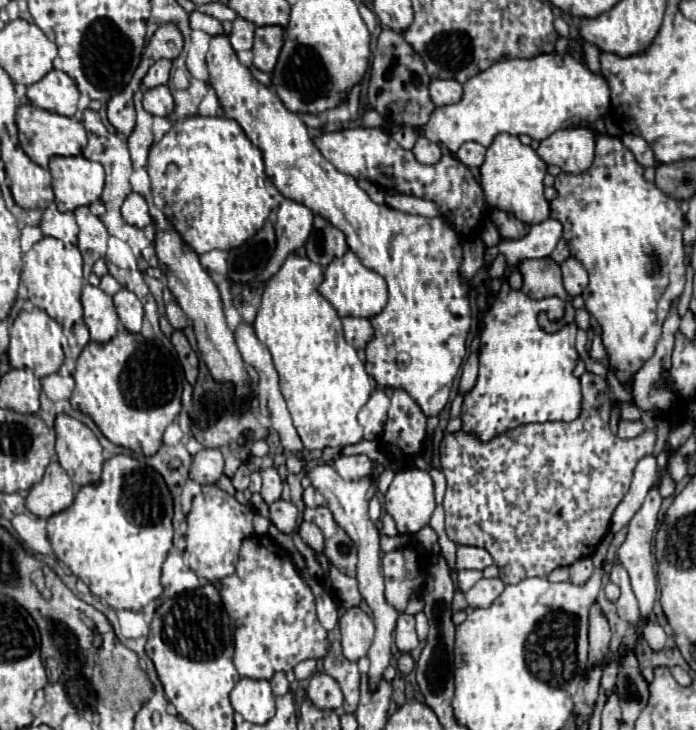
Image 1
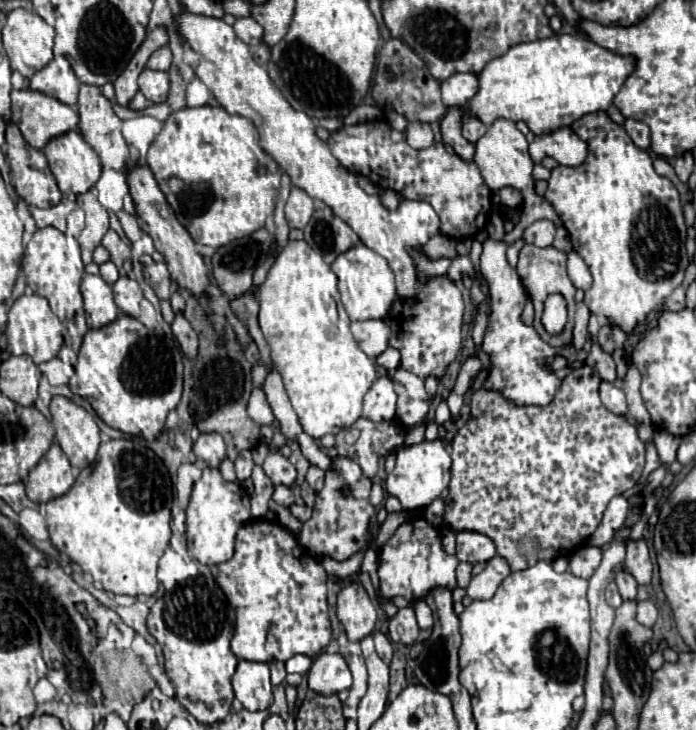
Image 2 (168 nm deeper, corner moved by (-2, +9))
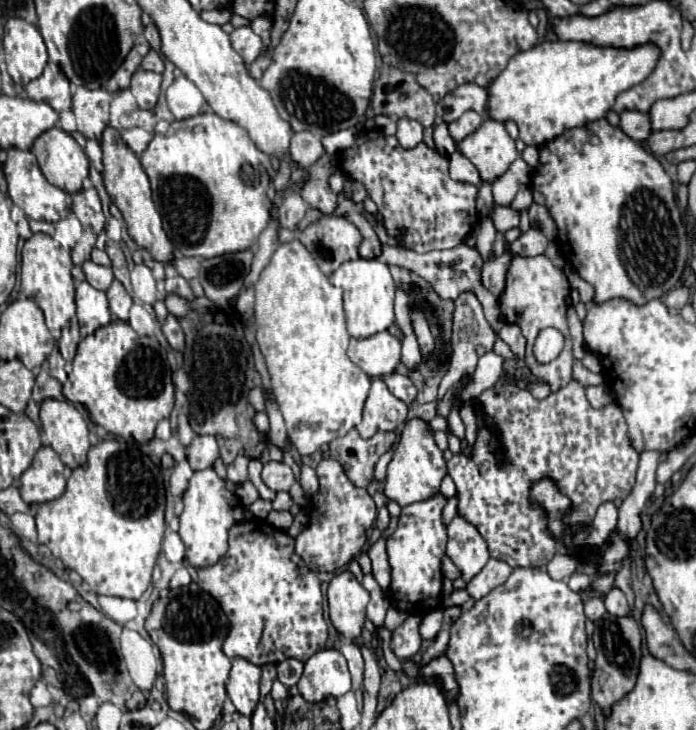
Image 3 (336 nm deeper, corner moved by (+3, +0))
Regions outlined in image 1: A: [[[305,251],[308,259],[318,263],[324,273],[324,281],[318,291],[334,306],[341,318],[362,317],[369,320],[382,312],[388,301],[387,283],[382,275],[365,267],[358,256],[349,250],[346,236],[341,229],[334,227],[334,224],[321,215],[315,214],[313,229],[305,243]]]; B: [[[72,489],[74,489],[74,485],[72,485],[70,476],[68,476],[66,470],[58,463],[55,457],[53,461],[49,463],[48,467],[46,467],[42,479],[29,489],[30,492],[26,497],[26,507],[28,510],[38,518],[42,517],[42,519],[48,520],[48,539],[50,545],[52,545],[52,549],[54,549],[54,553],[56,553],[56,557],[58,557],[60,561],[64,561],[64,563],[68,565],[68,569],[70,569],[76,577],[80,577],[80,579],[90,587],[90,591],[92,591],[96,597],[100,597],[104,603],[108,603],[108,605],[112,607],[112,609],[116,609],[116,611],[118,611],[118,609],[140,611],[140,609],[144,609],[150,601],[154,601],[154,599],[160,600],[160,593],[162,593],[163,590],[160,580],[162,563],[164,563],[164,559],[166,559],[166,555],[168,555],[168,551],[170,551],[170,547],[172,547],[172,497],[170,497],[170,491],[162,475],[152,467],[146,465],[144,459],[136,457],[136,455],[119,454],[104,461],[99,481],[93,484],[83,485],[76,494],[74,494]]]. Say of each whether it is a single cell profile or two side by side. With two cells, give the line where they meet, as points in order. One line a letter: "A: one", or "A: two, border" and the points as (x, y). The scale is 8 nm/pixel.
A: two, border (349, 250), (343, 255), (334, 258), (322, 269)
B: two, border (75, 494), (68, 506), (52, 514), (47, 519)

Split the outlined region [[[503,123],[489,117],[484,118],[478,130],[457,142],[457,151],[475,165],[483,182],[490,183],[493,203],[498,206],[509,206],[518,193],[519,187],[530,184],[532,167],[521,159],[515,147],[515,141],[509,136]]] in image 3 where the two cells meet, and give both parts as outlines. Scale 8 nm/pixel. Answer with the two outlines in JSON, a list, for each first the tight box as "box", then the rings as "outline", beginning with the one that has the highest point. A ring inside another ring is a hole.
[{"box":[457,118,520,183],"outline":[[[484,118],[478,130],[457,142],[457,151],[478,169],[483,182],[492,183],[520,157],[502,121]]]},{"box":[490,156,532,205],"outline":[[[521,156],[509,166],[509,169],[490,185],[492,186],[492,200],[495,205],[510,205],[518,193],[519,187],[529,185],[532,167],[525,163]]]}]

